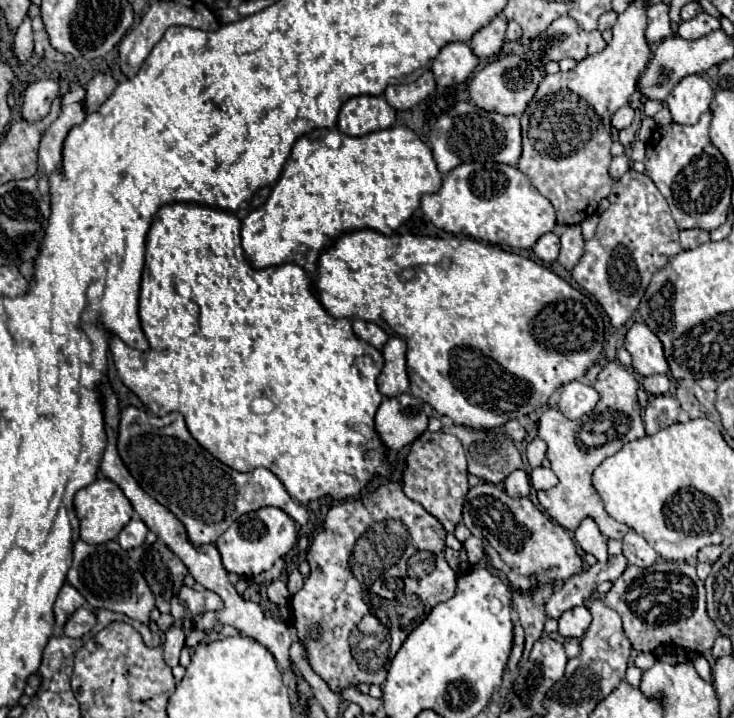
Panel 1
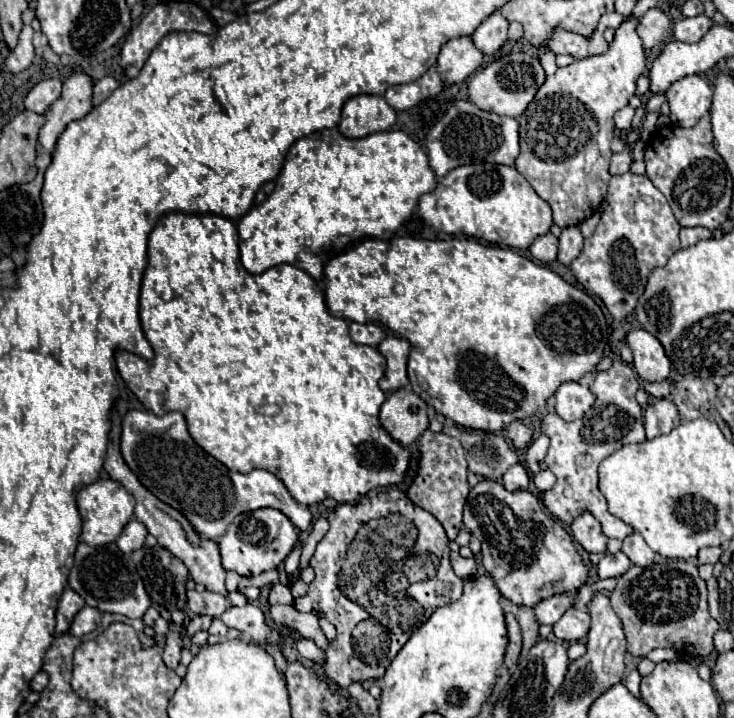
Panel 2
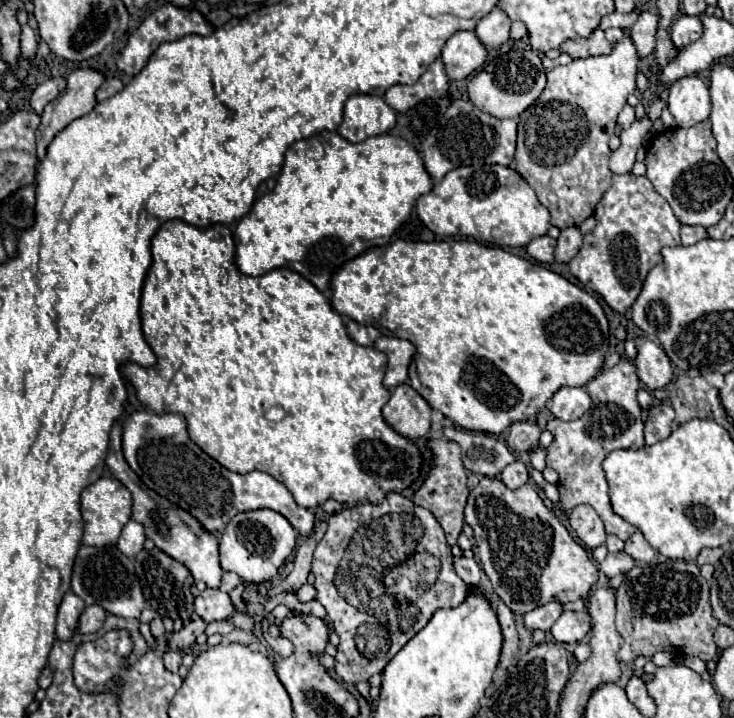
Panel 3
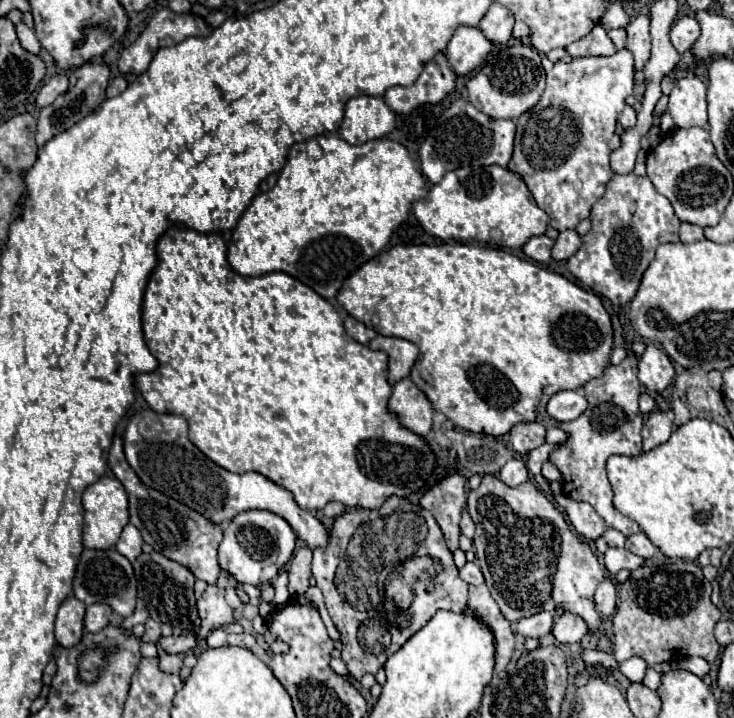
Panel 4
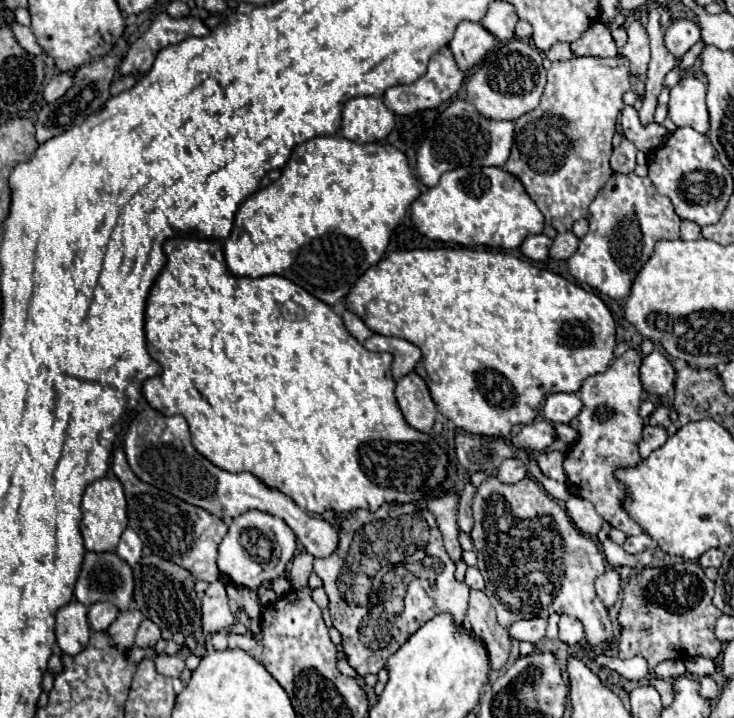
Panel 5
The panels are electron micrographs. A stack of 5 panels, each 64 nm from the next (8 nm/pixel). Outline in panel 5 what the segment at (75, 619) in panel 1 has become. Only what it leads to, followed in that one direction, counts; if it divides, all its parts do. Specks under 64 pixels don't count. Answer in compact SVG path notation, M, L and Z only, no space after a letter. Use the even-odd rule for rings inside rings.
M96 602L88 608L88 622L90 628L96 632L104 632L116 618L120 610L112 602Z

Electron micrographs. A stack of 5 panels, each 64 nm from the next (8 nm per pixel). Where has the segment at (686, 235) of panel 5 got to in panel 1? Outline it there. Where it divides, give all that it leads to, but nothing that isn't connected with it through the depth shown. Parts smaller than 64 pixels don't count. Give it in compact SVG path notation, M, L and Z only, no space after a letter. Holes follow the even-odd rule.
M680 230L680 242L682 248L696 248L696 244L704 244L710 240L710 232L706 230Z

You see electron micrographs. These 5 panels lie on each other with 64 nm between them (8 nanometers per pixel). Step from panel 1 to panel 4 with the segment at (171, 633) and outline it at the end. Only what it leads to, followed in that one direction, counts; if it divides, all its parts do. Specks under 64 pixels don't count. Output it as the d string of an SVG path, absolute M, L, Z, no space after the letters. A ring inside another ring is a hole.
M164 654L164 656L160 656L158 666L160 666L162 672L178 674L180 668L182 668L182 656L178 656L178 654Z

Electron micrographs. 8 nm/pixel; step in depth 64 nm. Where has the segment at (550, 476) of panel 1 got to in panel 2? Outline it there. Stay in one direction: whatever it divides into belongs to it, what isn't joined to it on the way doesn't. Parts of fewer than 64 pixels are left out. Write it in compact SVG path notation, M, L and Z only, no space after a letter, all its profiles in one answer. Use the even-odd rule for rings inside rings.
M546 468L546 470L540 470L536 476L534 476L534 484L540 492L546 492L550 490L554 484L556 484L556 476Z

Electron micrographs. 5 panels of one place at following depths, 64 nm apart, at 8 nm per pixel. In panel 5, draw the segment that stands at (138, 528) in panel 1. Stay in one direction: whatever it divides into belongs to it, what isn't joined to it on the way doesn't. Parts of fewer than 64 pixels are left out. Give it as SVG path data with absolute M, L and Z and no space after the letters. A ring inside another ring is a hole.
M126 528L122 538L120 538L120 544L116 548L116 554L128 564L128 566L134 566L140 556L142 556L142 540L138 538L138 534L132 530L132 528Z

